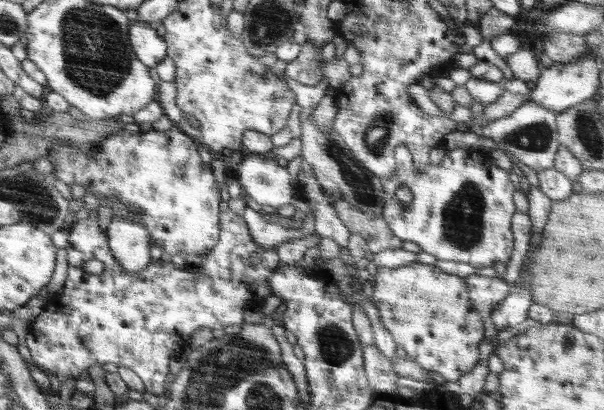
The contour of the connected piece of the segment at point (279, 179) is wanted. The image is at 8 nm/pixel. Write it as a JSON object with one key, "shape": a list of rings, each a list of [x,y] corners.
{"shape":[[[246,154],[233,170],[245,194],[262,206],[279,208],[295,202],[299,186],[271,156]]]}

